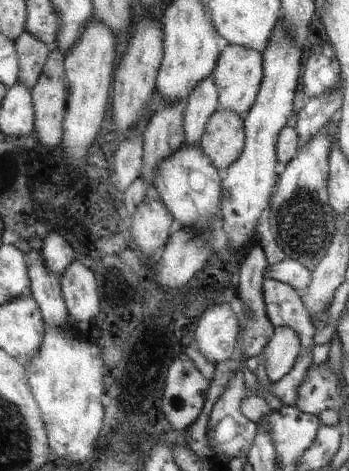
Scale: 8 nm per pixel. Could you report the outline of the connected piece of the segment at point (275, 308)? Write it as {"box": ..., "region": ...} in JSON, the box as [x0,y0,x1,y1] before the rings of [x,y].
{"box":[264,279,329,364],"region":[[[265,279],[264,299],[267,316],[276,327],[294,328],[300,336],[303,349],[311,352],[312,364],[324,363],[329,350],[328,343],[315,344],[315,326],[310,319],[310,312],[302,301],[303,294],[288,284]]]}

